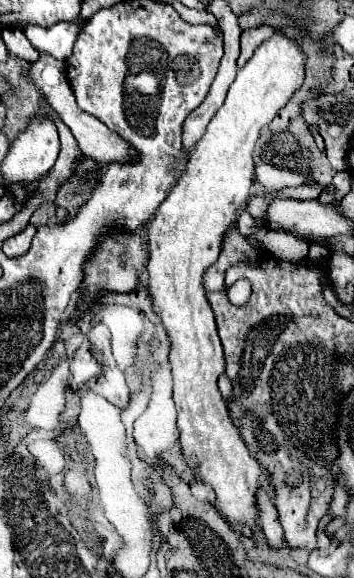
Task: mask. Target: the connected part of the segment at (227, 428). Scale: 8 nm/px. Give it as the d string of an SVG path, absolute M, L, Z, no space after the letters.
M274 35L272 39L264 41L250 61L238 71L236 81L232 83L224 105L208 125L204 137L194 145L190 151L190 163L184 179L176 183L170 191L168 199L158 207L156 215L144 227L144 237L148 243L148 275L150 275L150 295L154 311L160 315L168 337L170 337L170 363L172 363L172 377L174 377L174 403L178 409L178 429L180 429L180 449L182 457L190 467L190 473L198 477L198 481L212 487L216 499L212 507L216 513L230 525L242 527L244 535L252 535L258 529L260 511L256 507L258 495L258 477L262 475L260 463L250 455L246 443L242 441L238 429L232 423L230 411L226 401L218 389L218 377L226 371L226 361L222 353L222 343L216 331L214 313L206 299L204 287L204 273L212 267L220 255L220 239L224 231L230 227L232 221L238 219L242 205L246 203L252 177L254 177L254 161L252 153L256 141L260 137L260 129L268 125L280 107L288 103L294 91L304 81L304 55L298 45L284 35Z

